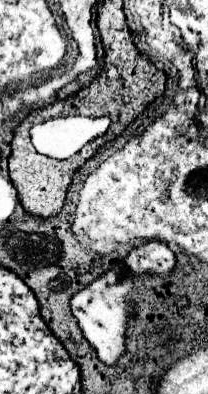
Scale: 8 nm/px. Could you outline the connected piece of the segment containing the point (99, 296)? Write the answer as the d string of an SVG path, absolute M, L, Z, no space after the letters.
M109 270L71 296L71 312L77 318L85 340L97 350L97 356L109 366L113 366L121 358L125 348L123 332L127 332L127 320L131 320L131 300L127 298L127 294L131 292L133 286L120 274Z

